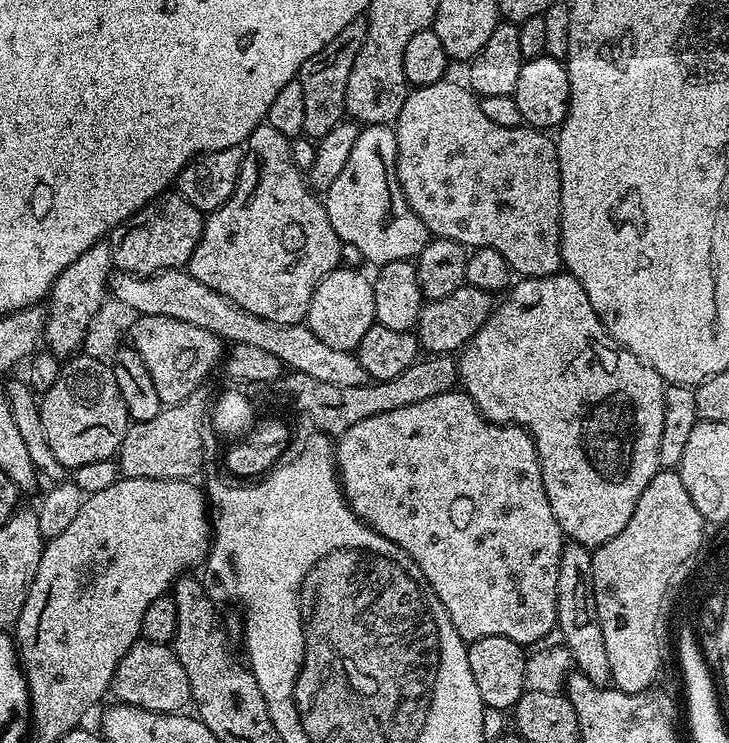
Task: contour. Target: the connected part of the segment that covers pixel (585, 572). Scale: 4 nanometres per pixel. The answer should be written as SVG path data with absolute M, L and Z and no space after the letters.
M565 543L558 566L558 590L556 591L556 628L564 635L562 644L572 656L575 671L581 672L590 682L604 686L612 679L610 658L606 658L606 638L602 638L602 626L598 622L594 602L594 566L592 552L581 544Z

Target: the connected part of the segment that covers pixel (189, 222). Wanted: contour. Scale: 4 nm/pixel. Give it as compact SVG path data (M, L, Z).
M169 190L150 201L144 208L139 208L119 228L112 229L112 263L119 271L128 272L132 276L153 276L154 273L165 272L168 268L183 269L194 254L194 246L198 246L205 219L205 213L190 206L190 202L186 202L186 198L182 198L179 192Z

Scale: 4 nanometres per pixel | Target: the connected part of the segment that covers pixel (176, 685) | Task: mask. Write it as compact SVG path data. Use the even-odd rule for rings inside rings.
M143 638L132 644L118 662L110 692L116 695L113 697L119 703L155 712L183 713L192 700L190 678L186 678L186 670L182 670L182 662L178 662L176 653L167 644L155 644Z

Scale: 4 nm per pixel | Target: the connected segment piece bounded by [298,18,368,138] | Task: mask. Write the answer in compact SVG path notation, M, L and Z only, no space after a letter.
M361 18L350 22L342 34L330 38L314 58L306 58L300 68L298 79L302 86L306 119L302 122L303 135L309 138L319 138L330 134L334 126L345 119L344 99L346 98L346 82L350 82L350 70L354 70L354 58L358 58L358 50L362 50L362 42L366 42L367 19Z

